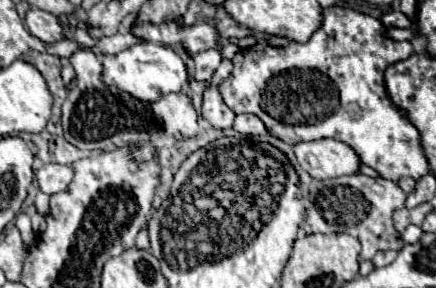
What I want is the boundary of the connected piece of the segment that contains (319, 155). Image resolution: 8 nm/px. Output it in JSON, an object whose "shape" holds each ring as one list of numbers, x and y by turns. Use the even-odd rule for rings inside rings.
{"shape":[[317,139,295,145,295,155,301,167,313,179,333,179,341,175,357,175,359,155,343,141]]}

